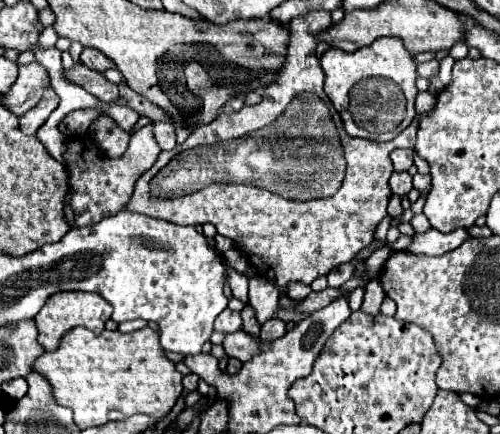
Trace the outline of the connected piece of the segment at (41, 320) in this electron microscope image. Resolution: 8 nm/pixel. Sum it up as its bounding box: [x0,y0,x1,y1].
[34,292,112,352]

